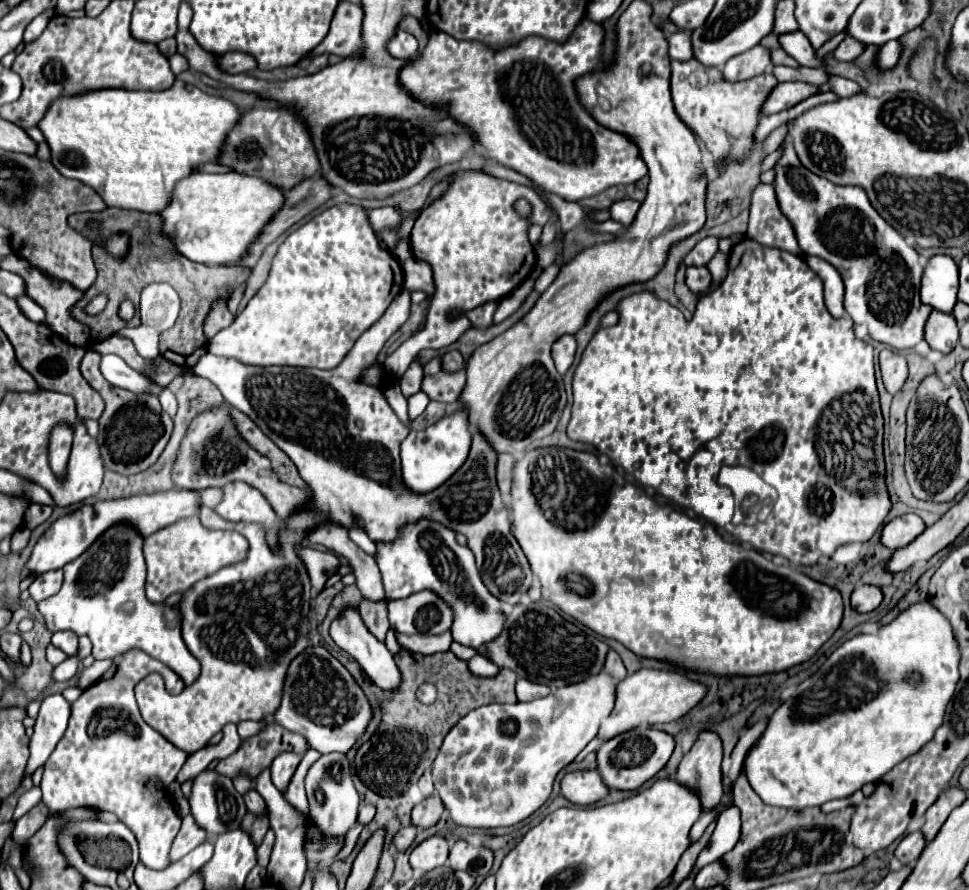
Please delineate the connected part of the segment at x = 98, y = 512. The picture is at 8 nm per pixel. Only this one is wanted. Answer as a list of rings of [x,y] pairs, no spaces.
[[[172,489],[172,491],[164,491],[164,493],[134,495],[134,497],[126,497],[126,499],[112,499],[112,501],[98,501],[94,505],[82,505],[76,511],[62,515],[60,519],[56,519],[50,525],[50,529],[36,543],[26,569],[36,571],[40,575],[44,571],[64,567],[66,563],[74,561],[80,553],[84,553],[84,549],[88,549],[90,543],[94,543],[94,539],[100,533],[104,533],[110,525],[120,523],[120,521],[134,525],[144,537],[148,537],[150,533],[154,533],[180,518],[198,515],[200,504],[200,493],[196,493],[192,489]]]

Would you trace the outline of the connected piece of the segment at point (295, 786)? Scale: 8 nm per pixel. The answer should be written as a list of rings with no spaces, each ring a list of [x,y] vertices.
[[[308,749],[306,755],[302,757],[300,761],[300,767],[296,769],[290,785],[288,785],[288,791],[284,791],[284,799],[294,807],[294,809],[300,809],[300,813],[304,813],[304,817],[308,819],[308,799],[306,799],[306,793],[304,793],[304,777],[310,769],[310,765],[320,757],[318,751],[314,749]]]

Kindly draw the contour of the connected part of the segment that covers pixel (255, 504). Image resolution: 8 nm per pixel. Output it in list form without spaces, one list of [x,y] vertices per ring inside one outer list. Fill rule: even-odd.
[[[228,483],[224,487],[224,499],[216,507],[216,513],[228,521],[262,525],[268,533],[268,545],[280,553],[280,521],[258,489],[246,483]]]

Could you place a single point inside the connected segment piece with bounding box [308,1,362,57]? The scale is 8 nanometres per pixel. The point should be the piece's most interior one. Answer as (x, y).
(343, 38)

